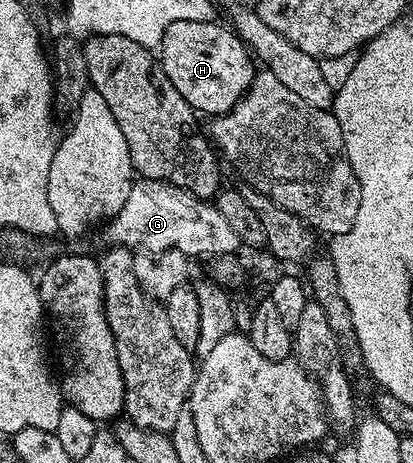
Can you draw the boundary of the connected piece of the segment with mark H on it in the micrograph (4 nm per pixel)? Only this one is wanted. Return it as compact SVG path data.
M178 20L166 28L158 47L158 65L166 72L170 84L201 115L231 112L234 104L252 87L258 73L257 67L252 67L254 58L244 41L235 30L224 26L219 26L216 20Z

